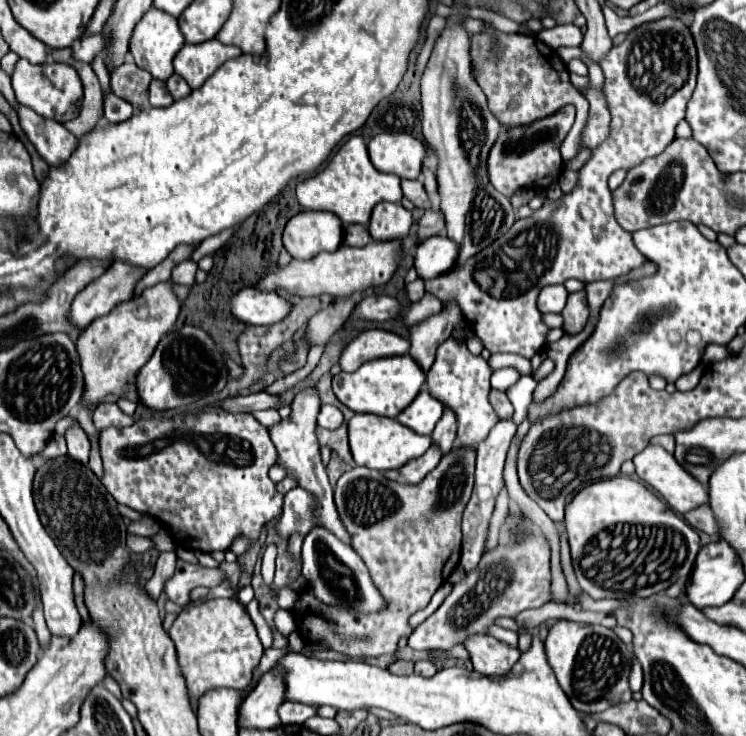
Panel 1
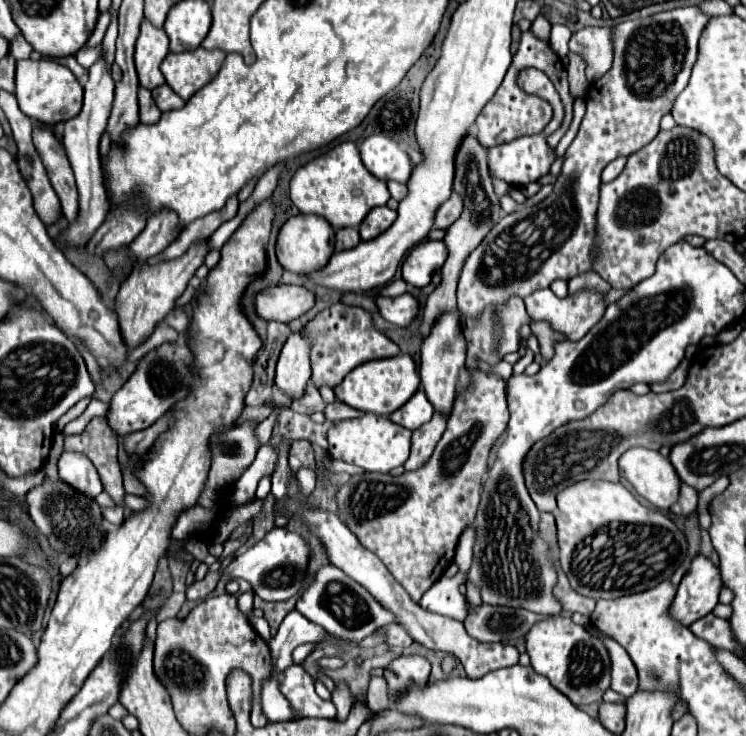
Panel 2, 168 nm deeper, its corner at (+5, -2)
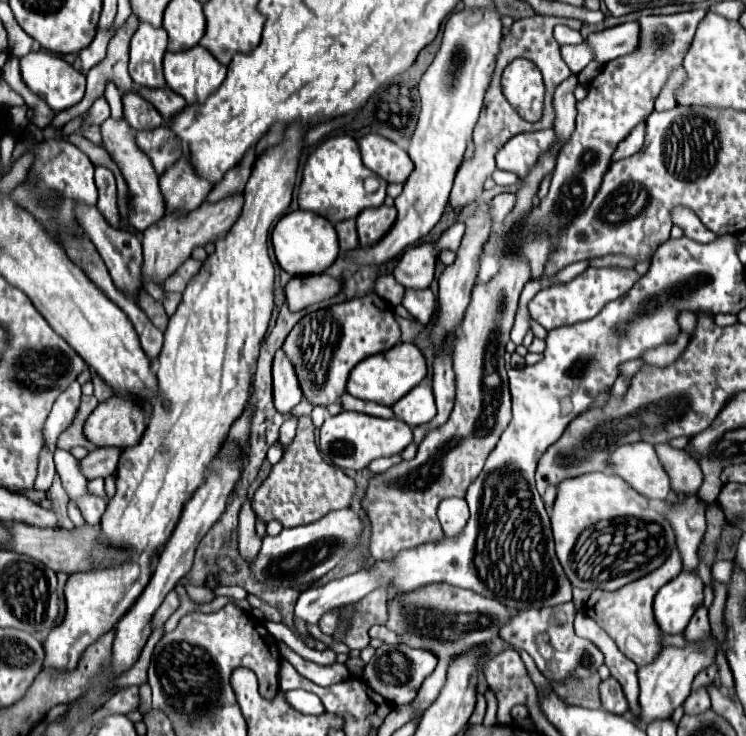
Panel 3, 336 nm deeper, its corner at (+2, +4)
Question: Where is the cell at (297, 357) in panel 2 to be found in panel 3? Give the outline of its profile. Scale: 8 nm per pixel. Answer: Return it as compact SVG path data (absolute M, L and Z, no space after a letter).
M278 350L272 362L272 394L274 394L274 408L280 414L292 412L292 408L302 400L302 390L298 386L294 366L290 364L290 360L284 356L282 350Z

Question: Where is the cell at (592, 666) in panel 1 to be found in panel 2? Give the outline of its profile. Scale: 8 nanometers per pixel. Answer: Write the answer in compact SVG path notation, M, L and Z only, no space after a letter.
M549 616L547 620L541 620L531 628L525 642L535 672L547 676L549 682L575 706L601 702L605 690L611 688L611 658L603 640L589 634L571 618Z

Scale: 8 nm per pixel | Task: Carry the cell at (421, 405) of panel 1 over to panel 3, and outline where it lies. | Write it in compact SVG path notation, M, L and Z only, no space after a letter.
M418 384L406 396L402 396L392 406L392 410L394 410L396 418L404 420L412 428L430 422L434 418L434 414L436 414L436 404L434 404L432 388L424 386L424 384Z

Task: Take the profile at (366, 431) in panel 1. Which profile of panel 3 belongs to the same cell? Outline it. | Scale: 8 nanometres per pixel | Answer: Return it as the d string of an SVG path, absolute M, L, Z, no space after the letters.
M344 410L344 412L340 412L336 416L328 416L324 420L324 424L320 428L318 446L320 446L322 456L328 462L332 462L340 468L348 468L348 470L364 470L376 458L400 454L410 442L412 442L412 428L398 418L384 420L384 418Z

